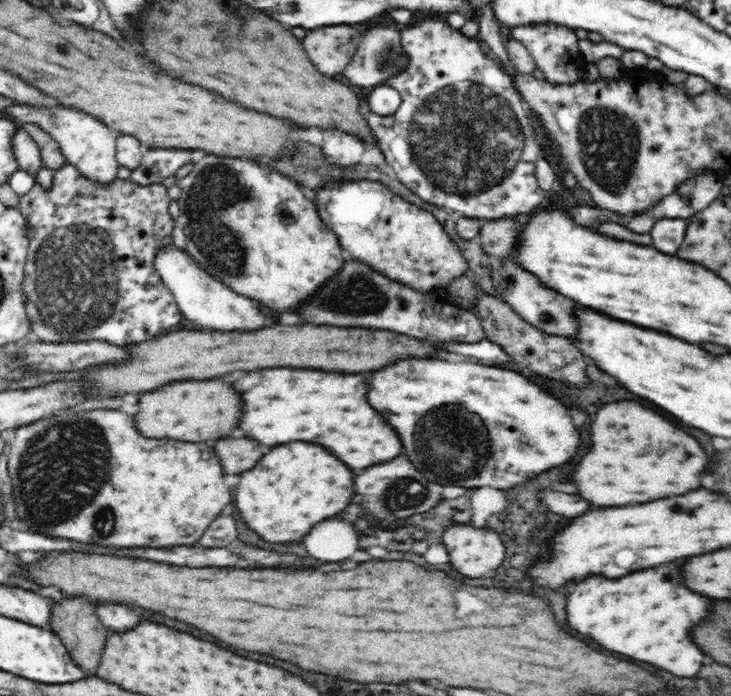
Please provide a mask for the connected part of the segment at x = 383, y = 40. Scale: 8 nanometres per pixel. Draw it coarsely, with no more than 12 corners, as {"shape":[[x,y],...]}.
{"shape":[[370,28],[343,70],[359,87],[377,87],[398,70],[397,29]]}

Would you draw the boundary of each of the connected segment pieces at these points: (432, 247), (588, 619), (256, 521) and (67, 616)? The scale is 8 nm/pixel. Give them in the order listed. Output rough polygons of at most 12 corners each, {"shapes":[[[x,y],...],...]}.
{"shapes":[[[382,182],[316,190],[350,260],[433,293],[468,273],[427,210]],[[660,564],[578,582],[570,628],[690,678],[708,600]],[[308,442],[240,474],[240,518],[266,542],[300,540],[342,512],[352,472]],[[86,598],[58,602],[49,630],[96,676],[106,628]]]}

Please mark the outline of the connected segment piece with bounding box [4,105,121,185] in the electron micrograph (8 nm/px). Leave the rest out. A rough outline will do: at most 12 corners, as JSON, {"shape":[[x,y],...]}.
{"shape":[[12,105],[87,180],[109,185],[121,164],[121,135],[73,108]]}

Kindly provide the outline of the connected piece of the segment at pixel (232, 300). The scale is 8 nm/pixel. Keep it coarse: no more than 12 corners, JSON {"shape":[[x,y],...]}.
{"shape":[[166,246],[154,269],[185,325],[216,331],[272,326],[257,301]]}

